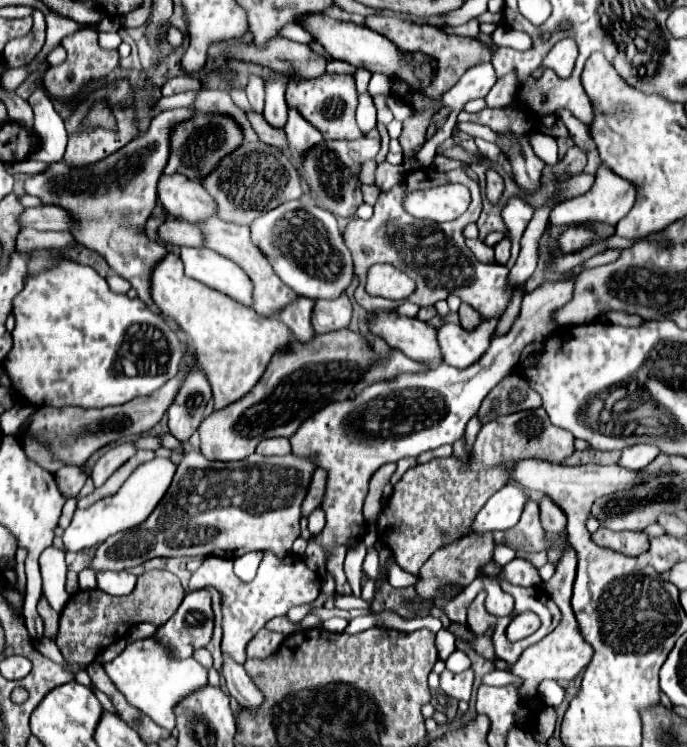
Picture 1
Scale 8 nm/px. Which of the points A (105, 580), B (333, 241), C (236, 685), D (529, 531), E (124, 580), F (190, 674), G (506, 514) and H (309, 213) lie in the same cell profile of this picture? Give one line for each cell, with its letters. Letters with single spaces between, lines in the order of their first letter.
A E
B H
C
D
F
G

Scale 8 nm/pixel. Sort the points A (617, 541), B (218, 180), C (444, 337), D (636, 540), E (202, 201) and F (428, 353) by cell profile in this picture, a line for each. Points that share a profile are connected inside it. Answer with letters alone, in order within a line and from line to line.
A D
B
C
E
F

